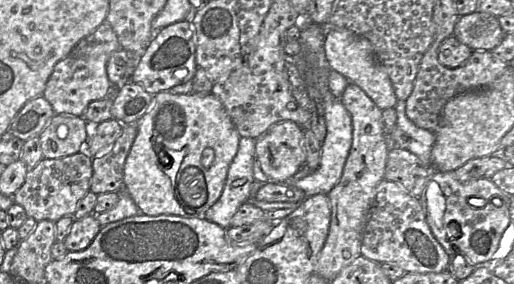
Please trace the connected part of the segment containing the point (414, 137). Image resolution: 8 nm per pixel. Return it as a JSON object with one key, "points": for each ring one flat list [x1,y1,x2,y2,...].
{"points":[[406,101,395,106,397,127,407,136,407,150,418,156,423,162,431,162,431,153,435,144,435,133,416,126,406,114]]}

